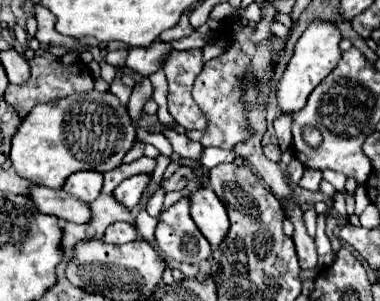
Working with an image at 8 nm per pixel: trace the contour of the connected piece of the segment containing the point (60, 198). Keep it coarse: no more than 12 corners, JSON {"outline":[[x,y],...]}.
{"outline":[[34,185],[32,201],[42,213],[72,223],[88,223],[88,203]]}

